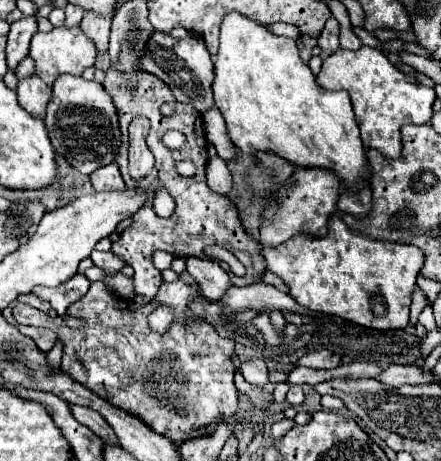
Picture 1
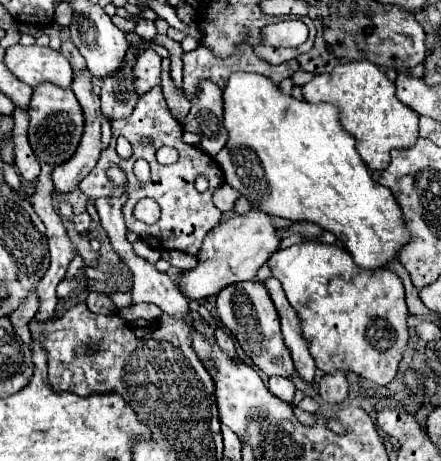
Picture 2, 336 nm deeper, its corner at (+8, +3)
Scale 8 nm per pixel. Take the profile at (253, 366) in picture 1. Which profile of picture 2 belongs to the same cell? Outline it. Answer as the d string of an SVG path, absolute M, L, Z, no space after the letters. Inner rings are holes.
M270 376L268 388L270 388L270 392L272 392L274 396L278 396L278 398L284 400L284 402L292 402L294 392L296 392L294 382L288 380L288 378L284 378L284 376Z

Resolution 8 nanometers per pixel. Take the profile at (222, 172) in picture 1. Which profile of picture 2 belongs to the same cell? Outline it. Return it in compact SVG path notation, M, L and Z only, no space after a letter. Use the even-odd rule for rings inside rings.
M222 184L220 188L216 188L216 194L214 194L214 206L222 212L228 212L234 208L234 202L238 200L238 192L232 190L232 186L228 184Z

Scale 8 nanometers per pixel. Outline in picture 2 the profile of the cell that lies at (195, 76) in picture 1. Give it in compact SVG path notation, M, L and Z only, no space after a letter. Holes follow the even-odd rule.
M200 82L200 90L192 96L192 108L182 120L184 130L200 134L200 148L212 158L226 144L226 130L222 126L222 90L214 82Z

